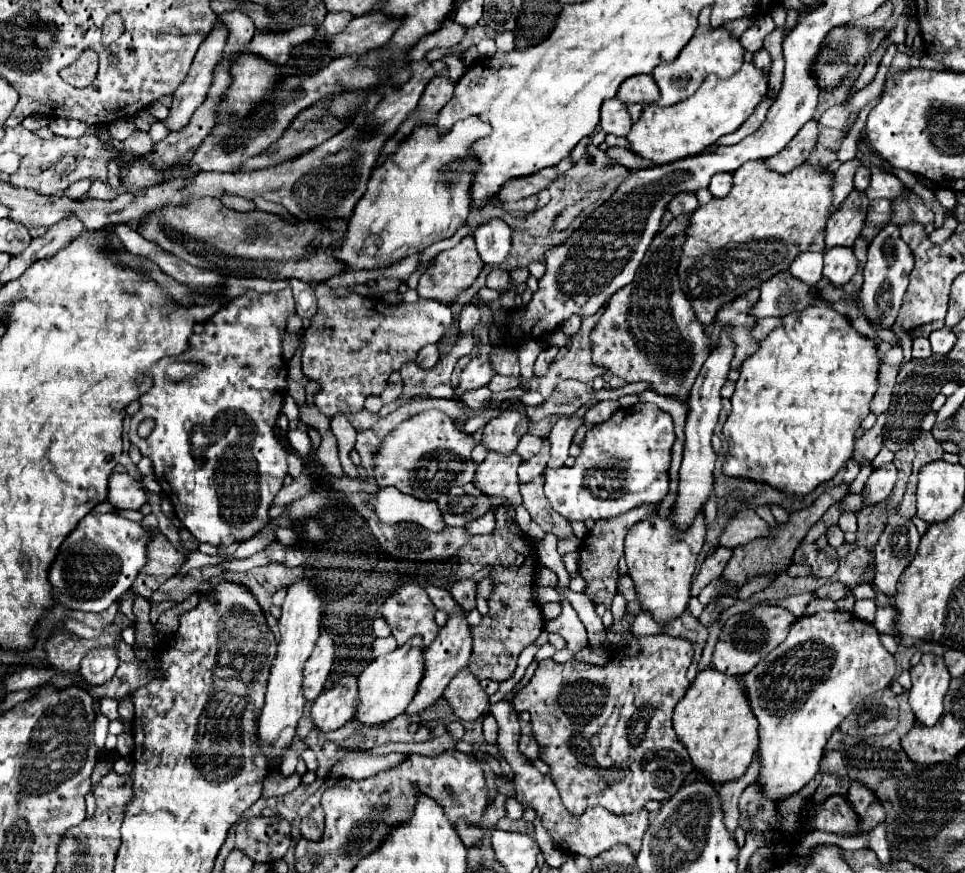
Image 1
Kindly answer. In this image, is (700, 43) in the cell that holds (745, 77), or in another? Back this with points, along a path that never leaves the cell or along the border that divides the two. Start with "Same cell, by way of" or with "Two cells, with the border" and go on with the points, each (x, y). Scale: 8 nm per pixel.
Two cells, with the border (654, 103), (661, 107), (672, 107), (692, 97), (708, 76), (717, 76), (725, 80), (737, 73), (744, 62)

